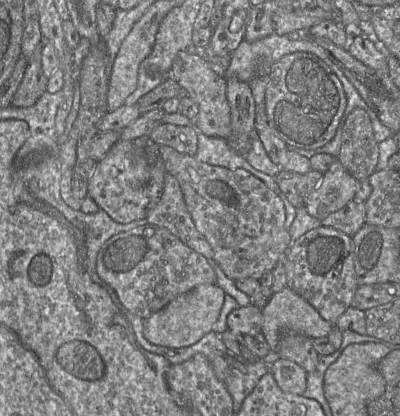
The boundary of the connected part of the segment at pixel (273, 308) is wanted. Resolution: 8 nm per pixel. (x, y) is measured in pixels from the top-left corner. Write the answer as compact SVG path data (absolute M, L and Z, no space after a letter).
M287 286L274 293L262 308L262 315L261 333L270 350L276 352L283 333L293 331L315 339L328 336L334 328L310 303Z

